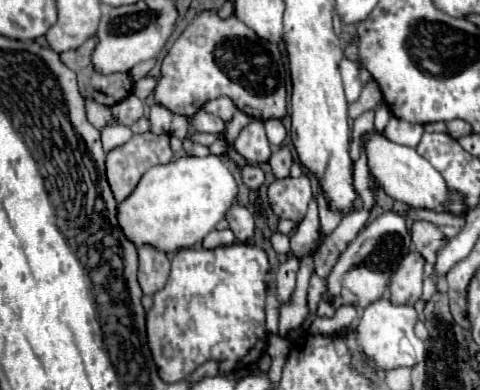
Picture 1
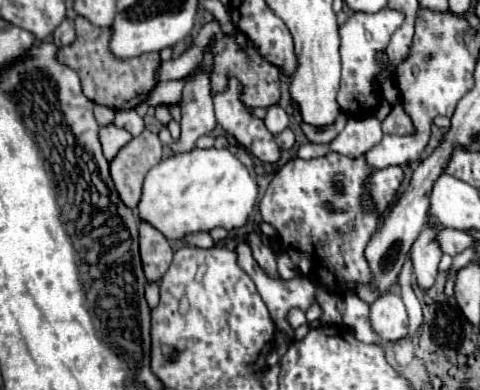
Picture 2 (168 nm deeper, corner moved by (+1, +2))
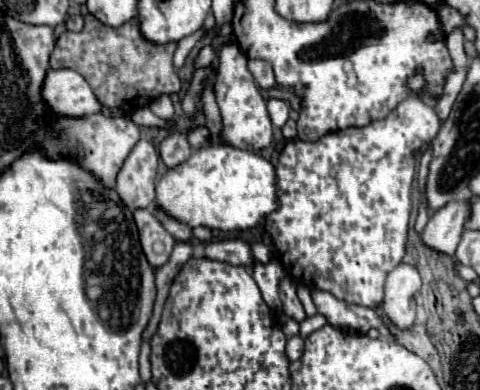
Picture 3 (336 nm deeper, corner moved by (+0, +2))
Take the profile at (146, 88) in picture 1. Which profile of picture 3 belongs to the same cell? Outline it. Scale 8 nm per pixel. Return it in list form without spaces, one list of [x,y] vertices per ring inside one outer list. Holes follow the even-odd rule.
[[[204,46],[200,52],[198,52],[198,56],[194,58],[194,68],[202,68],[202,66],[208,66],[208,64],[212,64],[214,60],[216,60],[216,52],[214,52],[214,48],[210,48],[210,46]]]

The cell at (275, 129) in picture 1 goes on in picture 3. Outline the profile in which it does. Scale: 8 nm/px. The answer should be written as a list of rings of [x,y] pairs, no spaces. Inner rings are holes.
[[[268,100],[268,114],[272,118],[272,124],[276,128],[282,128],[288,120],[288,114],[290,114],[290,106],[284,102],[284,100]]]

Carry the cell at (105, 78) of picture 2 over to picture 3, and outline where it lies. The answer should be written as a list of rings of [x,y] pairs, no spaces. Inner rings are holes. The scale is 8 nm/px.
[[[86,14],[82,32],[66,30],[58,36],[56,48],[50,54],[50,66],[76,70],[86,78],[102,106],[130,114],[132,110],[148,106],[162,94],[174,94],[180,90],[180,78],[172,66],[174,48],[174,42],[166,46],[144,42],[144,38],[140,38],[136,18],[124,26],[110,28],[92,18],[92,14]]]

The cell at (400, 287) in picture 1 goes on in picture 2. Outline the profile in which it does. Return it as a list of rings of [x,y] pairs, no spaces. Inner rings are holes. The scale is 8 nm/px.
[[[431,222],[415,240],[411,248],[413,274],[417,276],[417,284],[423,290],[429,290],[439,272],[439,260],[443,252],[439,250],[439,242],[435,242],[435,230],[441,230],[441,224]]]

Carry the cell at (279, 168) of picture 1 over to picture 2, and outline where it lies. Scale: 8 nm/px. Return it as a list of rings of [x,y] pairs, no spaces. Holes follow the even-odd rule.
[[[287,128],[287,130],[283,130],[281,134],[277,134],[275,140],[277,140],[277,144],[279,144],[281,150],[291,150],[293,144],[295,144],[295,134],[293,134],[291,128]]]

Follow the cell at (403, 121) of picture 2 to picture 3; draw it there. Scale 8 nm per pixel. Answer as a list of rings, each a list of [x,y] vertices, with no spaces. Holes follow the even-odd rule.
[[[410,94],[380,122],[372,122],[364,128],[336,130],[316,142],[302,142],[298,138],[290,140],[276,166],[278,210],[264,218],[264,228],[280,250],[280,260],[286,272],[296,276],[296,266],[300,266],[300,278],[306,286],[330,294],[344,294],[344,300],[352,304],[370,308],[380,306],[386,276],[400,264],[406,252],[414,150],[428,146],[438,134],[440,124],[436,112],[426,106],[418,94]]]

